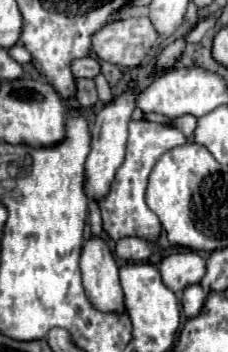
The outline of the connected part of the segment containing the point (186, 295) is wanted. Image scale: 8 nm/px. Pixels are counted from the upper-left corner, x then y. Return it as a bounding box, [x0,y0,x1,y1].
[181,285,207,317]

